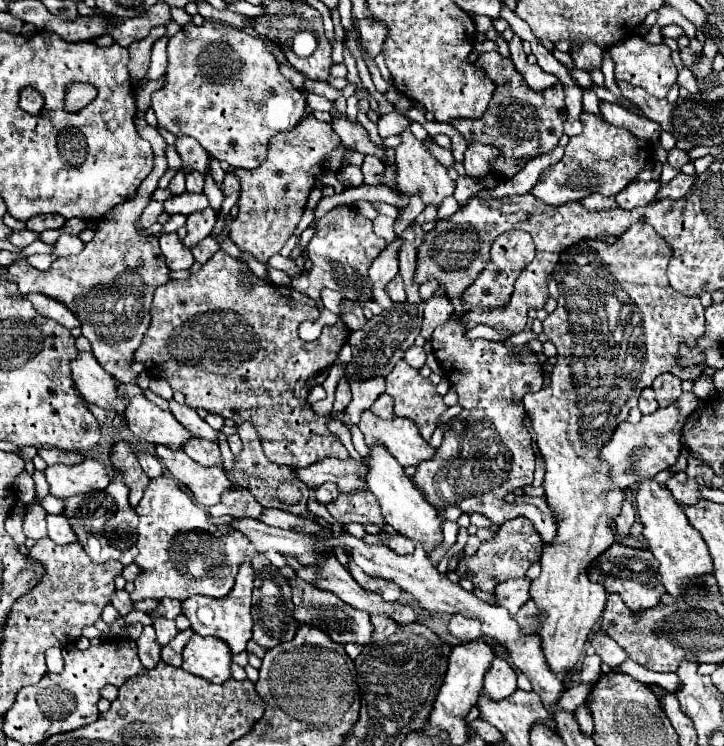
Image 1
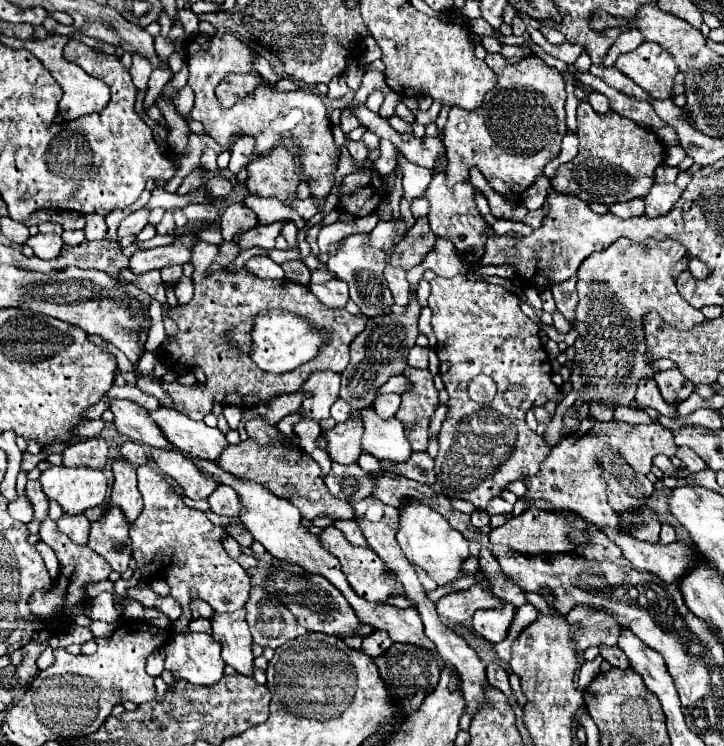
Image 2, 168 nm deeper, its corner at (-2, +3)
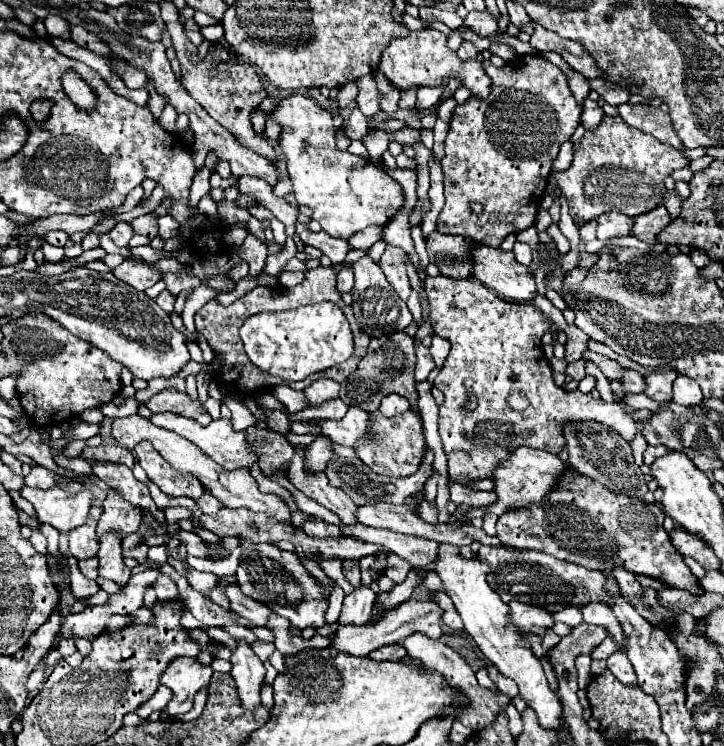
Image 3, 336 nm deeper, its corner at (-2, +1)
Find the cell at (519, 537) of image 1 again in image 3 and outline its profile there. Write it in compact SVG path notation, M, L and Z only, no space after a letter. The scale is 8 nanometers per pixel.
M579 474L577 482L565 482L565 486L561 486L557 494L549 494L541 506L503 514L497 522L497 538L505 546L543 550L559 560L589 570L605 572L615 564L625 566L635 574L661 578L673 588L701 594L697 578L685 566L681 554L673 548L669 534L663 530L663 520L665 514L661 506L629 496L609 494L609 490Z

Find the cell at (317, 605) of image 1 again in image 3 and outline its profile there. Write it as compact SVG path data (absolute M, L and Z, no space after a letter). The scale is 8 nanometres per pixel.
M241 542L243 558L237 568L239 588L245 596L269 606L279 616L285 616L297 628L321 628L325 626L325 612L329 598L323 594L323 586L315 576L307 572L295 552L279 550L271 544Z

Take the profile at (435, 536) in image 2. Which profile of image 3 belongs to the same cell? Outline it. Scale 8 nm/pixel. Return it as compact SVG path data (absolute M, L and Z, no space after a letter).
M443 542L439 544L433 564L435 564L433 572L441 578L445 594L453 600L467 634L475 640L479 650L499 668L501 674L505 674L517 682L519 694L523 696L527 706L531 706L537 712L539 724L543 728L559 730L561 704L559 704L557 696L549 690L541 662L531 652L529 642L527 640L523 642L523 636L517 630L513 630L513 624L507 618L507 614L509 614L507 604L501 602L499 594L487 584L485 578L489 574L489 566L485 562L481 562L479 558L471 558L471 560L463 558L459 552L459 546L443 544Z

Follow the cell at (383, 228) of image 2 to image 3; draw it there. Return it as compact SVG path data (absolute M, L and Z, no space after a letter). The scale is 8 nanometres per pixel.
M297 224L297 234L299 234L299 238L301 238L303 244L309 244L309 246L315 246L317 250L321 250L325 256L331 258L333 264L343 262L345 254L347 254L349 250L353 250L353 246L351 246L347 240L333 238L333 236L329 236L325 230L321 230L321 232L311 232L305 224Z

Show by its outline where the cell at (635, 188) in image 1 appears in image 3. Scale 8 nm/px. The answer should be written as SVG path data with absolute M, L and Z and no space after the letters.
M609 212L609 214L601 214L597 218L597 238L599 240L609 240L615 236L627 236L633 228L633 218L625 216L625 214L617 214L617 212Z

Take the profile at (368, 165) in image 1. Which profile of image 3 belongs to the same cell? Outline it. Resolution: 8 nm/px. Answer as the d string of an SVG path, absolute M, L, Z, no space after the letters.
M359 106L353 108L353 112L349 116L349 124L345 126L345 130L347 130L349 138L359 138L359 140L363 140L371 132L371 128L367 124L367 116L359 110Z

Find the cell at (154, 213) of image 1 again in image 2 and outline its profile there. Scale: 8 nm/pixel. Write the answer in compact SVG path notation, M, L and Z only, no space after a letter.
M141 208L141 210L129 214L125 220L121 220L121 224L117 228L117 240L125 238L125 236L137 236L143 230L143 226L147 224L147 218L149 218L147 208Z

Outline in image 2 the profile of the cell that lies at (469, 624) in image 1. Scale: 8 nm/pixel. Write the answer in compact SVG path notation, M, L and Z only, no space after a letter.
M503 604L503 608L491 610L477 610L473 616L473 628L479 636L489 642L501 642L507 636L507 630L513 622L517 608L513 604Z

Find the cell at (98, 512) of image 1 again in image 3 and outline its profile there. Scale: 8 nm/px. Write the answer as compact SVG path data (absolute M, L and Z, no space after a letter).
M105 532L99 540L99 576L101 578L109 578L121 586L127 584L131 570L123 564L123 556L121 556L121 536L115 532Z

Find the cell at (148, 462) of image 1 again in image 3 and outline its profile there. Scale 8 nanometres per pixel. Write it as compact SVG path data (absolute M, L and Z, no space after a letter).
M103 444L103 446L97 446L97 448L83 448L81 458L85 458L87 462L89 462L89 458L97 458L97 460L103 460L103 462L125 464L129 468L133 468L133 464L135 464L133 452L129 452L127 448L117 446L117 444Z

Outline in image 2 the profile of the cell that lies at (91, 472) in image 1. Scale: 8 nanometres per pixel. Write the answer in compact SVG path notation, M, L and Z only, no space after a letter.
M51 466L39 480L47 500L55 500L69 516L83 514L105 500L107 480L101 470Z

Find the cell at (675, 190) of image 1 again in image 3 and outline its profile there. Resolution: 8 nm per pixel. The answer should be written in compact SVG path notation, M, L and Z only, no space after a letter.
M661 204L655 210L649 210L649 212L645 212L645 214L641 214L641 216L635 218L631 236L639 238L645 244L655 244L653 242L655 234L659 234L669 222L671 222L671 216L669 216L667 208Z

